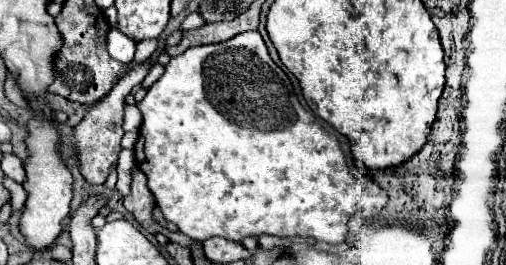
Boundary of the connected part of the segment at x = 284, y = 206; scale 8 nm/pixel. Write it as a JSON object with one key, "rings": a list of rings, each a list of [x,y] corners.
{"rings":[[[258,31],[240,33],[234,39],[214,43],[214,45],[198,45],[190,47],[184,53],[172,57],[168,65],[164,67],[164,75],[148,89],[146,97],[138,103],[138,109],[142,111],[142,125],[138,143],[134,147],[136,163],[142,169],[142,173],[148,177],[148,187],[156,197],[156,205],[162,209],[162,215],[166,221],[174,223],[184,235],[188,235],[194,241],[204,241],[210,237],[224,237],[230,241],[240,243],[248,235],[276,235],[276,237],[314,237],[316,241],[326,243],[342,243],[348,233],[348,219],[354,213],[366,213],[368,217],[378,215],[384,205],[388,203],[388,195],[384,189],[380,189],[376,183],[360,183],[348,169],[346,155],[340,145],[340,135],[334,131],[328,131],[322,127],[322,123],[316,119],[316,115],[300,105],[292,91],[292,83],[286,77],[286,73],[270,59],[268,49],[264,45],[264,39]]]}

